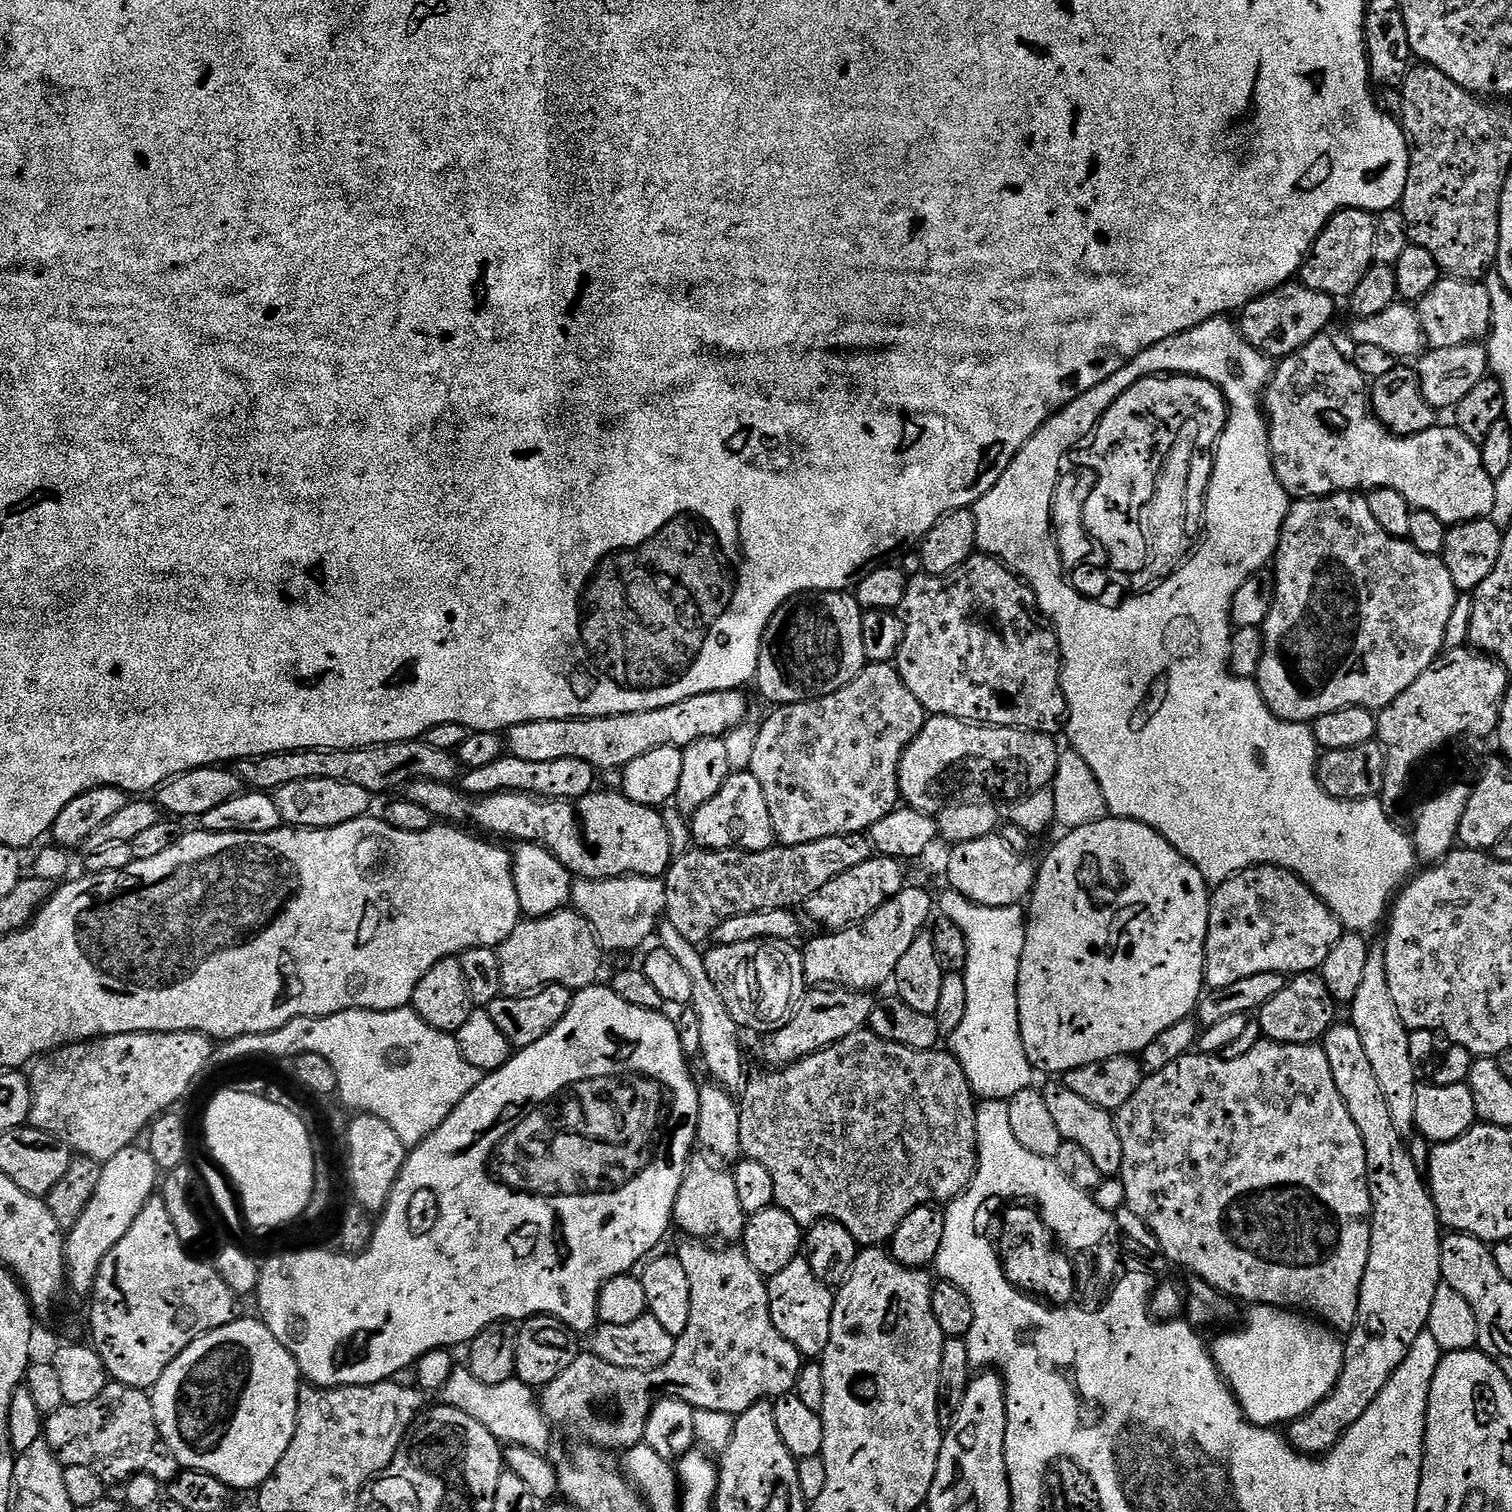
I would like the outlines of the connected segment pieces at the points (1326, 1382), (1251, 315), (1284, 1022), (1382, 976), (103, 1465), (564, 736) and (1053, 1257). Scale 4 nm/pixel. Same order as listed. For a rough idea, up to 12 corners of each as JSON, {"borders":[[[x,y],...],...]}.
{"borders":[[[1257,1304],[1212,1359],[1250,1423],[1287,1426],[1334,1390],[1344,1340]],[[1289,282],[1251,300],[1238,327],[1283,358],[1329,331],[1331,296]],[[1301,972],[1258,1009],[1265,1040],[1323,1041],[1336,999]],[[1383,947],[1369,951],[1350,1022],[1411,1133],[1418,1065],[1390,995]],[[110,1382],[63,1404],[42,1439],[108,1486],[182,1470],[151,1395]],[[740,690],[658,710],[539,720],[506,732],[522,762],[623,768],[658,746],[724,738]],[[1036,1196],[974,1213],[1013,1291],[1058,1311],[1085,1263]]]}

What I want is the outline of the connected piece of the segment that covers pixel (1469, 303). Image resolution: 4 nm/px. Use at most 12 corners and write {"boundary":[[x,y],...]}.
{"boundary":[[1441,278],[1418,302],[1429,349],[1492,331],[1487,283]]}

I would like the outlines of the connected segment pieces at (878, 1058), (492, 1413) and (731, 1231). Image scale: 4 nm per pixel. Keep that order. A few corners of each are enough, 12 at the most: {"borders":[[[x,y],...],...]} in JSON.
{"borders":[[[865,1030],[738,1100],[801,1229],[864,1248],[976,1176],[951,1051]],[[456,1366],[438,1392],[501,1445],[547,1453],[537,1393]],[[688,1162],[672,1219],[685,1237],[736,1242],[746,1214],[731,1171]]]}

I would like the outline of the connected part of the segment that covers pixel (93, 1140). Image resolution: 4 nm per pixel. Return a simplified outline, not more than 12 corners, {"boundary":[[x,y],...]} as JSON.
{"boundary":[[201,1032],[45,1052],[31,1127],[101,1162],[212,1064]]}

